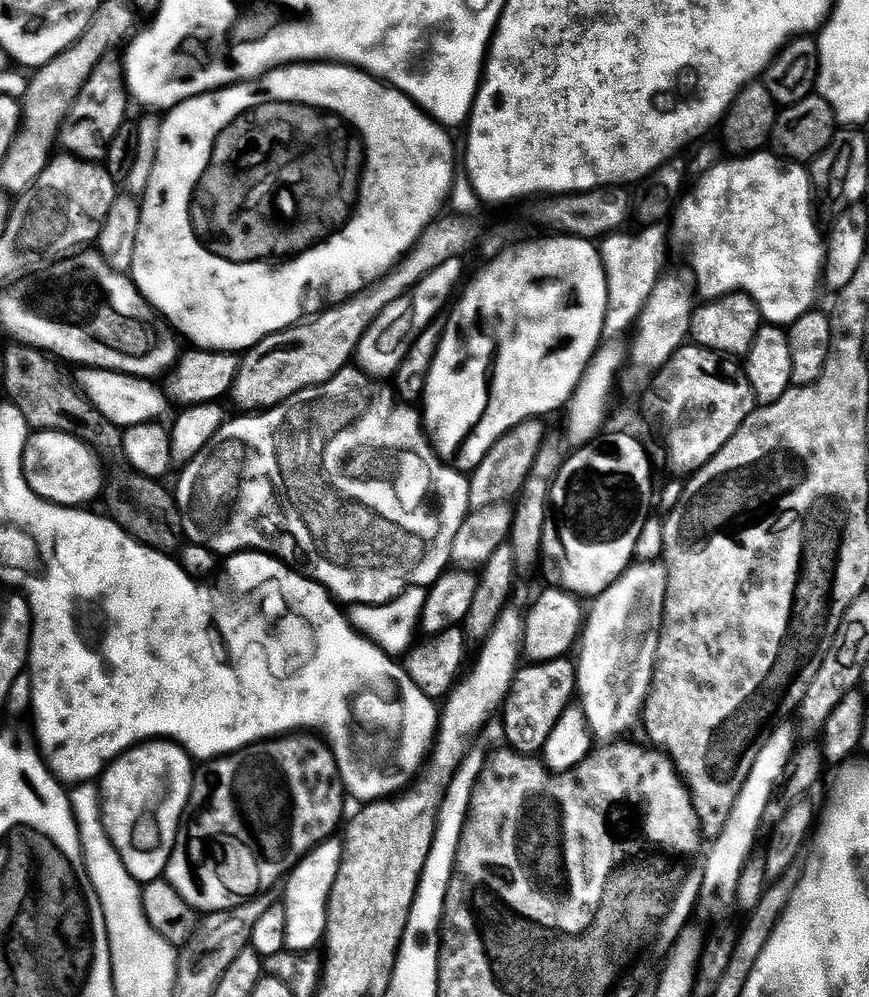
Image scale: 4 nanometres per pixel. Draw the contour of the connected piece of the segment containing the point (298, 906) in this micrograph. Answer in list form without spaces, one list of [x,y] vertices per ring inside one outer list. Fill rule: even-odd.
[[[329,838],[324,843],[317,844],[311,852],[307,852],[288,873],[283,885],[285,888],[282,903],[286,912],[284,947],[289,953],[292,951],[296,952],[295,954],[303,954],[321,947],[324,929],[328,923],[330,890],[334,886],[334,878],[338,874],[343,853],[343,843],[339,839]]]

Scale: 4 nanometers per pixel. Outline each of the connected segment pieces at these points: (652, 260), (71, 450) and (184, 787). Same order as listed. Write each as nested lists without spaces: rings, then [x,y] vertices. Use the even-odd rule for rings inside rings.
[[[652,226],[638,234],[630,234],[624,236],[625,233],[613,233],[603,239],[600,246],[602,261],[606,269],[608,277],[608,291],[609,291],[609,308],[605,315],[605,324],[603,337],[608,340],[619,337],[624,330],[629,330],[635,325],[636,320],[639,319],[641,311],[648,304],[649,298],[653,294],[653,290],[659,283],[660,273],[660,254],[664,244],[668,242],[668,232],[660,226]]]
[[[36,430],[28,437],[24,450],[24,477],[34,494],[38,494],[43,500],[49,500],[51,504],[62,504],[65,508],[88,506],[92,499],[99,497],[104,491],[106,472],[100,469],[100,462],[91,452],[89,445],[80,440],[71,432],[45,432]]]
[[[163,738],[136,745],[104,769],[98,784],[104,829],[126,870],[141,886],[167,873],[168,859],[176,849],[176,838],[188,810],[193,775],[193,757]]]

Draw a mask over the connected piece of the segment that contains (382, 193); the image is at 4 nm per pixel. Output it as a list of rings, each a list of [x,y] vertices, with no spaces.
[[[316,62],[311,66],[285,66],[277,68],[258,80],[250,80],[238,84],[230,84],[227,88],[217,88],[214,92],[207,92],[205,96],[195,96],[186,102],[182,102],[176,108],[167,109],[160,125],[160,137],[158,138],[158,158],[154,162],[154,174],[150,174],[150,182],[146,190],[142,193],[141,226],[138,227],[137,246],[134,248],[133,266],[130,271],[130,279],[144,299],[152,305],[153,309],[161,317],[169,320],[171,327],[185,341],[189,340],[189,345],[200,350],[209,352],[230,352],[233,354],[243,354],[249,348],[253,348],[258,342],[265,340],[267,336],[274,335],[275,332],[285,332],[287,328],[294,328],[305,318],[315,317],[317,314],[333,307],[339,306],[346,300],[359,295],[360,292],[367,292],[370,288],[380,283],[400,262],[407,256],[408,252],[420,241],[425,230],[445,211],[449,203],[454,185],[458,179],[456,173],[456,152],[452,149],[452,140],[449,129],[444,125],[436,123],[428,113],[424,112],[416,105],[405,92],[399,92],[384,83],[383,80],[376,79],[375,76],[351,66],[337,66],[332,62]]]

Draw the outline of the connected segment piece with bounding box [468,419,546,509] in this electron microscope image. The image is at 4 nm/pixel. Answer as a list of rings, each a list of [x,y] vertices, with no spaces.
[[[543,419],[526,420],[514,426],[504,436],[498,438],[491,446],[486,458],[471,473],[468,485],[470,486],[470,505],[473,509],[507,505],[515,501],[524,490],[524,483],[534,466],[534,458],[538,458],[538,450],[542,450],[546,439]]]

